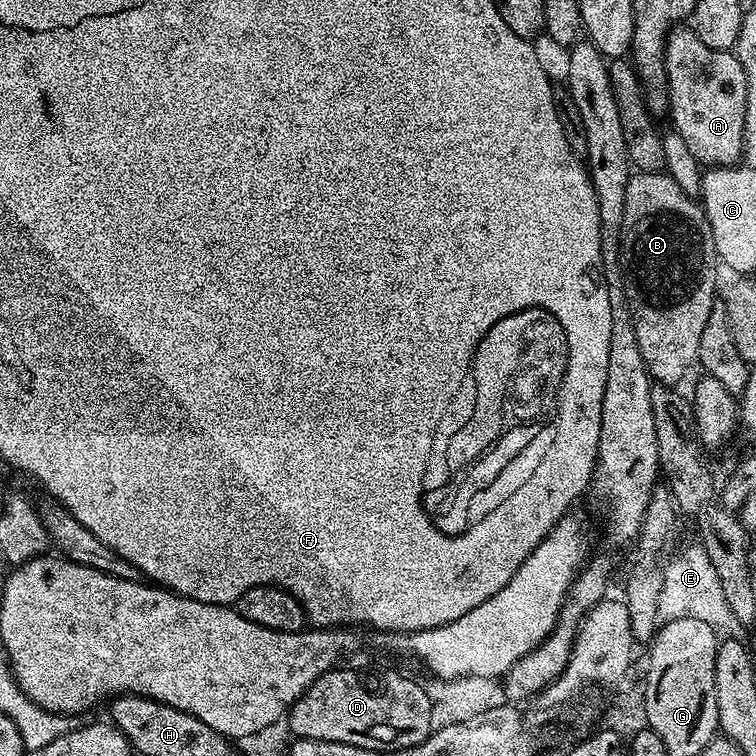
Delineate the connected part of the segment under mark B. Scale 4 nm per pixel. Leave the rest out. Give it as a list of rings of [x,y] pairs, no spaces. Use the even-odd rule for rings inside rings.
[[[662,171],[636,172],[630,176],[626,187],[620,258],[628,312],[632,315],[634,334],[638,334],[638,350],[642,350],[649,377],[657,384],[676,386],[687,374],[688,367],[697,363],[702,329],[706,326],[706,318],[710,318],[712,304],[718,299],[718,257],[703,207],[697,201],[695,204],[684,193],[683,186],[668,175],[667,171]]]

